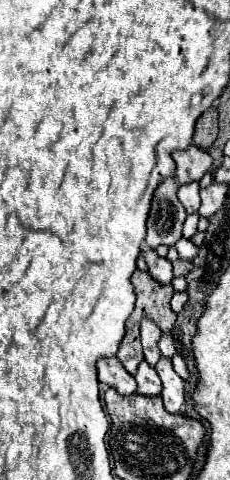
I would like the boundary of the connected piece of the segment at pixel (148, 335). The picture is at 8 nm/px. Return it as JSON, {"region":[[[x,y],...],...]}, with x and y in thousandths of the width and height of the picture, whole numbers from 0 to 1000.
{"region":[[[613,667],[613,713],[622,713],[622,733],[630,733],[630,750],[674,763],[700,746],[700,733],[691,733],[691,704],[700,704],[700,683],[657,671],[657,667]]]}

